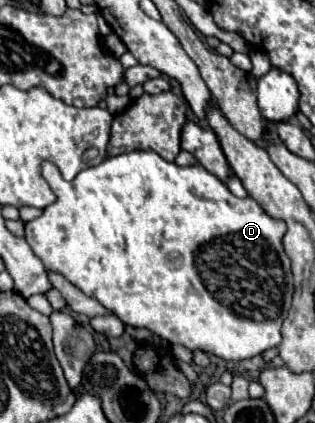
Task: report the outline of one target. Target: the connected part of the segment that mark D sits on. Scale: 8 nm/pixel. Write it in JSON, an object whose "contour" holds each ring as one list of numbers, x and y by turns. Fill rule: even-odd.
{"contour":[[136,150,130,154,106,158,102,164,82,170,72,182,66,182,52,162,44,162,42,176,46,178,52,192,56,194,56,202,44,208,42,216,38,216,32,222,26,222,26,242,30,244,34,254,44,262,46,270,56,270,64,274,66,280,70,280,86,296,96,298,104,308,112,310,124,324,148,328,150,332,168,340,172,346,180,344,190,352,202,350,222,360,240,362,240,360,254,358,264,350,280,344,280,326,288,316,288,308,292,304,292,294,294,294,294,276,290,270,290,258,286,256,282,246,282,238,286,234,286,222,280,218,268,216,256,200,252,200,250,196,236,198,220,178,216,178,200,164,182,168,174,162,166,162,162,156,158,156,152,150]]}

